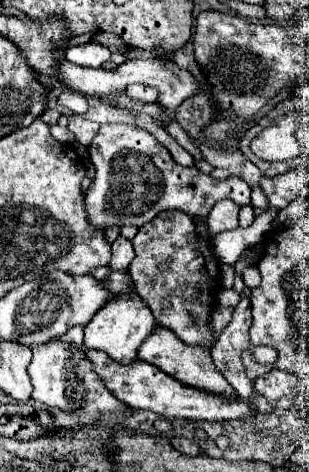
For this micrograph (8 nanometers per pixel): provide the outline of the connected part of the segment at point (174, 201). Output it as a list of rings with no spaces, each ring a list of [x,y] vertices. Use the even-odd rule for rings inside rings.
[[[123,124],[101,126],[93,146],[87,150],[95,166],[95,180],[85,192],[85,212],[89,214],[89,224],[93,224],[93,228],[139,228],[141,224],[153,220],[159,212],[177,208],[203,220],[197,224],[195,232],[201,240],[207,242],[211,234],[205,220],[219,200],[229,198],[239,206],[251,204],[251,188],[241,178],[233,176],[229,180],[215,180],[195,166],[181,166],[171,158],[169,150],[157,142],[155,136],[139,128],[127,128]]]

